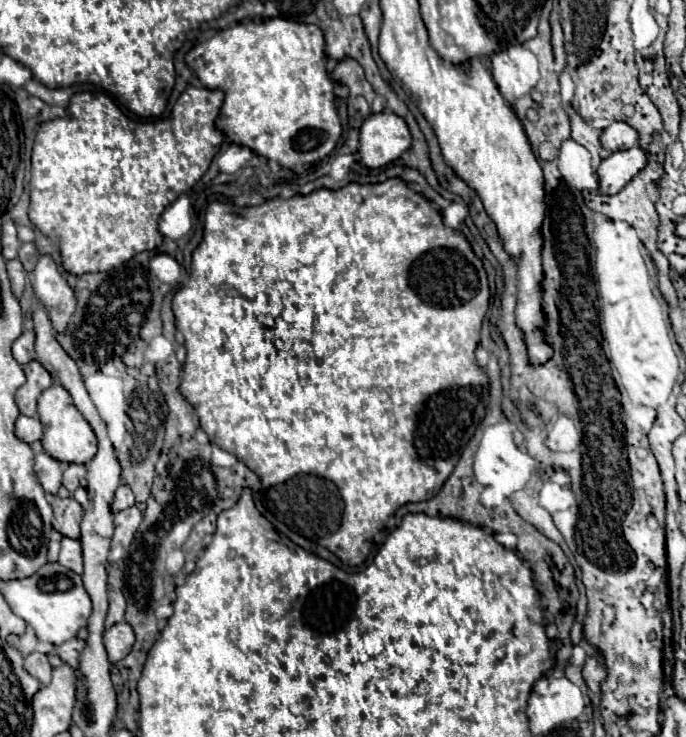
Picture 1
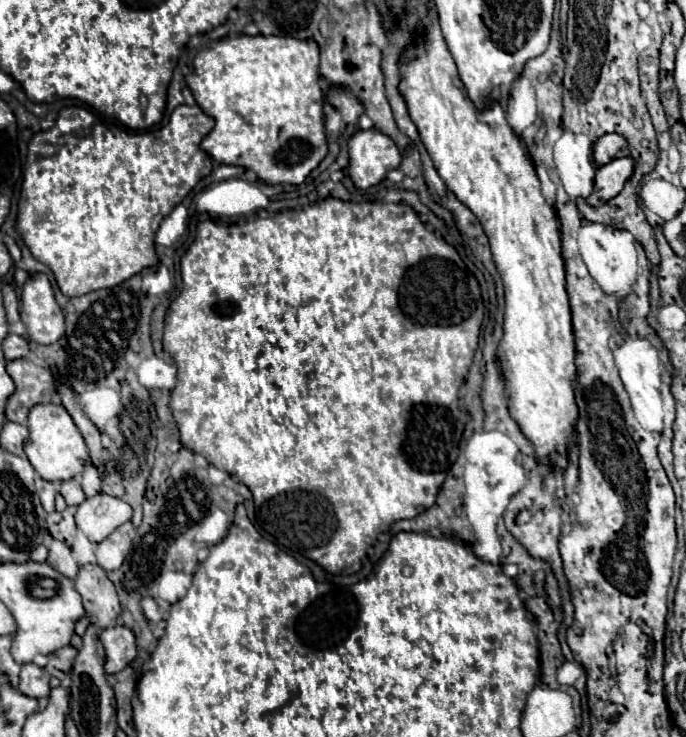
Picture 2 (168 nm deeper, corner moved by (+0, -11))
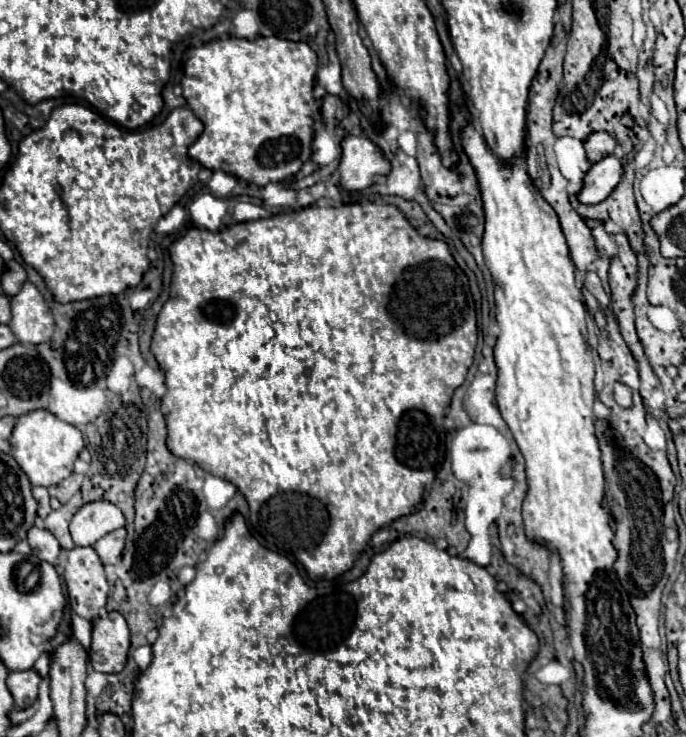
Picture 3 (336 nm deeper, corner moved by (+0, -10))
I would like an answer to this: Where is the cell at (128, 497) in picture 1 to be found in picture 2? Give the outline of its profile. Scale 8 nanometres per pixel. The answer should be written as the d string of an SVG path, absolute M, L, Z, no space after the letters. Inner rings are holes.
M99 493L77 507L75 523L77 529L83 531L91 543L99 543L119 525L129 521L131 515L133 509L125 501Z

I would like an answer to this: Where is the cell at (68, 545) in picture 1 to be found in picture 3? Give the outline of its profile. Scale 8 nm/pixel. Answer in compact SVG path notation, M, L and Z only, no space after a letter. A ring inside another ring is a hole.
M33 526L33 530L29 530L29 544L31 544L37 558L41 558L41 560L45 560L49 564L57 564L61 546L59 546L57 538L49 530Z

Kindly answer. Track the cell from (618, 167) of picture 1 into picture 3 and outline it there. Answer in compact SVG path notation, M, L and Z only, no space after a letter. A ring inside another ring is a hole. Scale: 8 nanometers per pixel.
M607 156L601 162L593 164L589 174L585 176L585 186L577 194L583 204L599 204L603 202L619 184L623 176L623 164L617 156Z

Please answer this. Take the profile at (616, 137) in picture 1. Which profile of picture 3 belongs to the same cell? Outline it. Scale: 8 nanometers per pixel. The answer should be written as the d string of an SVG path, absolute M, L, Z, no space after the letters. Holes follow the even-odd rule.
M593 132L587 140L585 140L585 150L589 154L591 162L599 162L605 156L613 154L617 148L617 140L607 134L607 132Z

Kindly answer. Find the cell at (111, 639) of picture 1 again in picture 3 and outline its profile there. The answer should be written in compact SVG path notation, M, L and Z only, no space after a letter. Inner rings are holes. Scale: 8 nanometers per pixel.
M109 612L93 622L89 662L95 672L121 672L127 664L129 626L119 612Z

